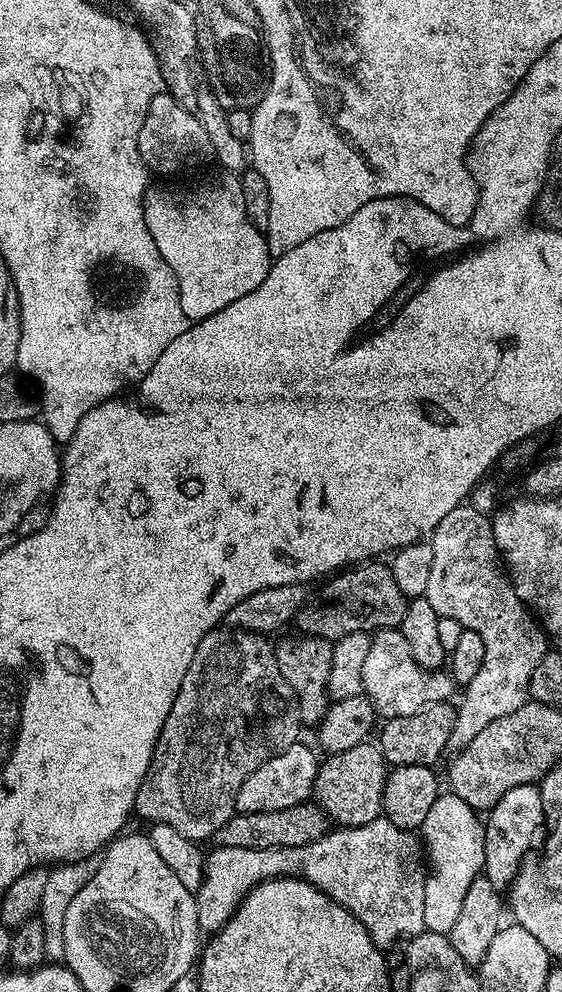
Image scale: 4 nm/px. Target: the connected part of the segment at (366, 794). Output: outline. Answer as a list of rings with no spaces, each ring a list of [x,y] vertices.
[[[365,742],[350,750],[325,755],[312,787],[312,796],[333,825],[357,828],[381,819],[384,811],[384,787],[390,768],[375,743]]]

